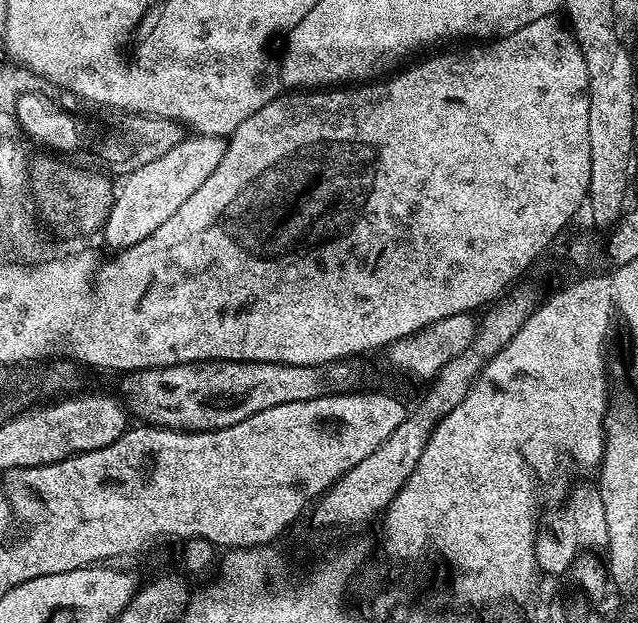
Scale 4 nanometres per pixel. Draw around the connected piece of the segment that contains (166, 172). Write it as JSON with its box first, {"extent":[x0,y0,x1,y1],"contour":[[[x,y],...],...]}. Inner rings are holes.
{"extent":[101,134,226,250],"contour":[[[190,134],[161,157],[129,173],[118,176],[112,184],[110,211],[101,235],[112,250],[132,247],[151,235],[158,226],[181,207],[182,202],[199,189],[220,163],[226,142],[215,135]]]}

